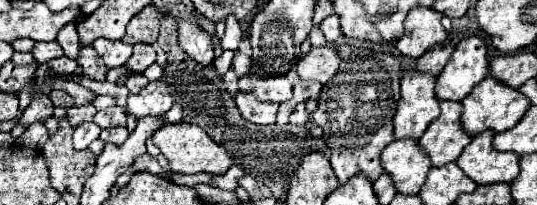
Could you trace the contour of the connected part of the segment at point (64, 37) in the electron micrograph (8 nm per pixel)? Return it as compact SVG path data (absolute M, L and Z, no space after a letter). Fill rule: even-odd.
M67 24L58 33L56 40L64 50L65 56L77 60L81 46L78 33L74 24Z

